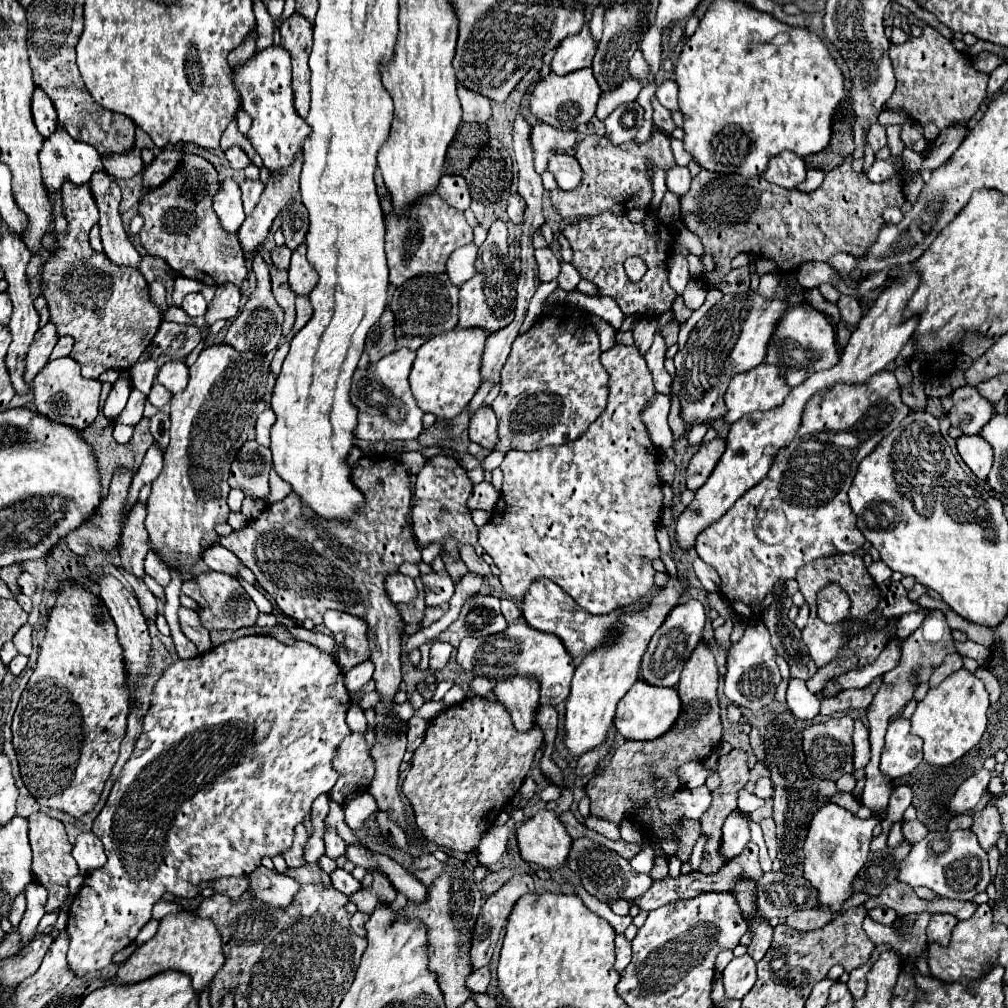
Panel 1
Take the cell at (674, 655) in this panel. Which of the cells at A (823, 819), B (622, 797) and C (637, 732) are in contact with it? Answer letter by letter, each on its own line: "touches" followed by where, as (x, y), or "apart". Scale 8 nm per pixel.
A: apart
B: touches (687, 661)
C: touches (654, 685)

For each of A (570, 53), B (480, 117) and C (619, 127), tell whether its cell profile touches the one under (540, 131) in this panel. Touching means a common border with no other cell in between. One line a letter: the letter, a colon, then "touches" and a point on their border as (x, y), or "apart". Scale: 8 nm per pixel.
A: apart
B: apart
C: apart

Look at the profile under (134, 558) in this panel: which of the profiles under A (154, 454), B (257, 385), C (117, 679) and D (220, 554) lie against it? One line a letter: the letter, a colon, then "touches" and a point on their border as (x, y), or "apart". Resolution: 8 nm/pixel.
A: touches (131, 509)
B: touches (145, 526)
C: apart
D: apart

